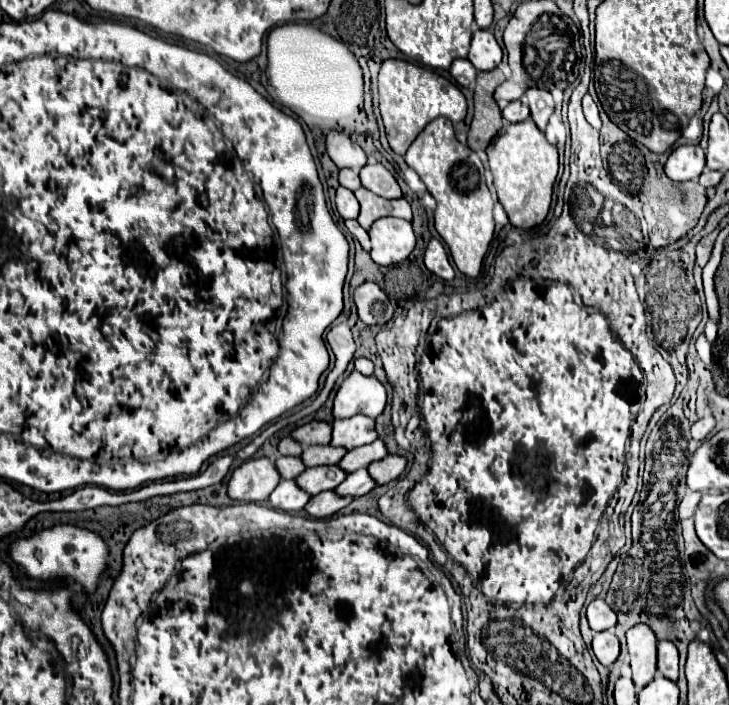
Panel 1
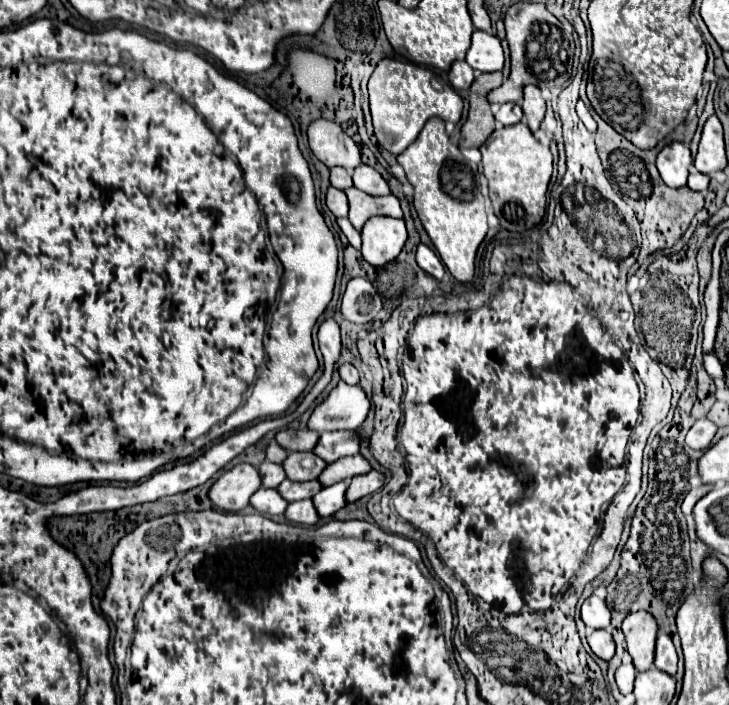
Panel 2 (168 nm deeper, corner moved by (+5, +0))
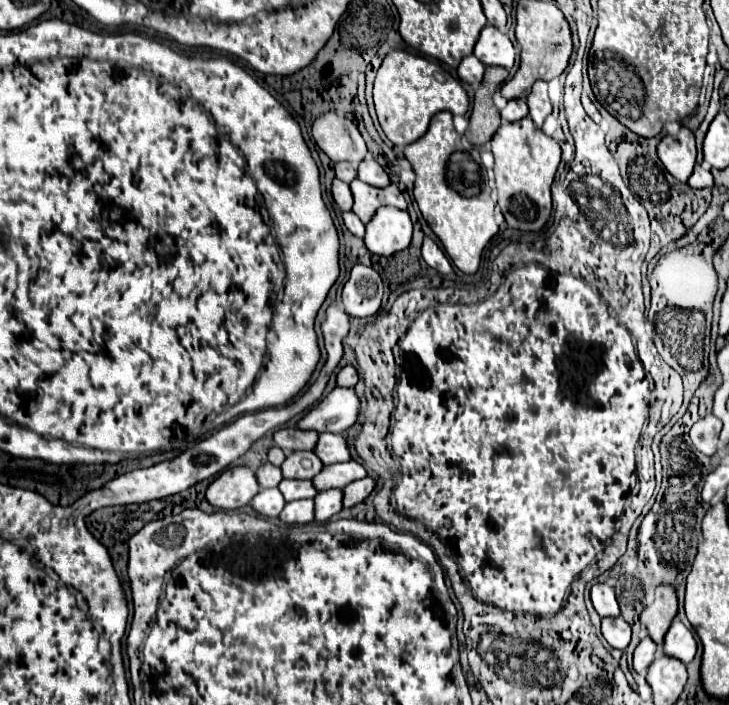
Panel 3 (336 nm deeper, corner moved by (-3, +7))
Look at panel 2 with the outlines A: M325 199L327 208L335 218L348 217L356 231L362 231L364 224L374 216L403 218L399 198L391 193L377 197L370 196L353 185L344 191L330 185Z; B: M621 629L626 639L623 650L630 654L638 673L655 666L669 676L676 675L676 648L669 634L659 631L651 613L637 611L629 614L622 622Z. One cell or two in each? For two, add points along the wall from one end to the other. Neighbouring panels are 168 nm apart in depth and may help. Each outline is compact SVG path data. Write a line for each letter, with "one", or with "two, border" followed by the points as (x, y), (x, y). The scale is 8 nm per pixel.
A: two, border (343, 191), (348, 202), (348, 216)
B: two, border (659, 631), (654, 641), (654, 665)

